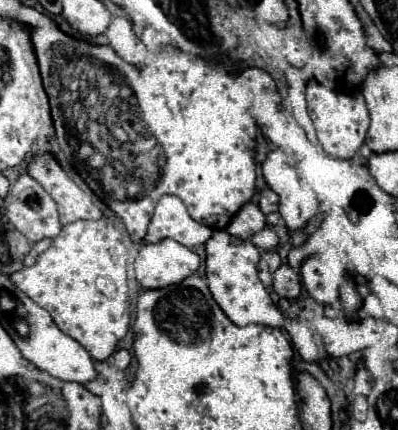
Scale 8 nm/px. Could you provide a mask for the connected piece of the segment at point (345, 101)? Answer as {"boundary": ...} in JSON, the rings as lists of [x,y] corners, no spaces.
{"boundary":[[[310,80],[307,84],[307,100],[311,100],[311,120],[319,126],[317,138],[327,150],[327,154],[337,158],[351,158],[365,142],[367,128],[369,128],[369,110],[361,92],[343,94],[339,90],[327,88],[317,80]]]}

